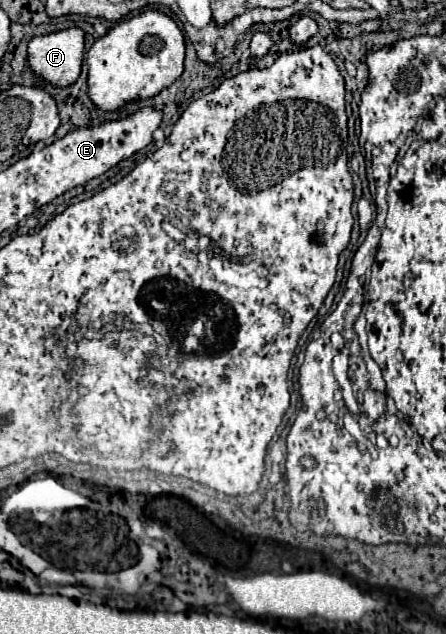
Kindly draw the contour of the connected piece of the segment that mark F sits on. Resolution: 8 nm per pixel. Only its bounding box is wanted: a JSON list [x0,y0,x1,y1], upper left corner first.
[28,28,84,88]

